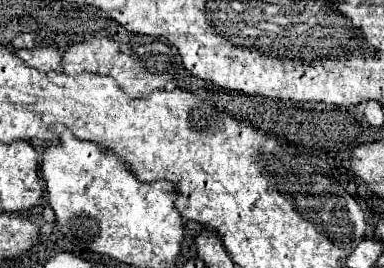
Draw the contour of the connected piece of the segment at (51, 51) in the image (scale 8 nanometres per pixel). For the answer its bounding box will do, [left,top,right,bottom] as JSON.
[16,46,62,72]

